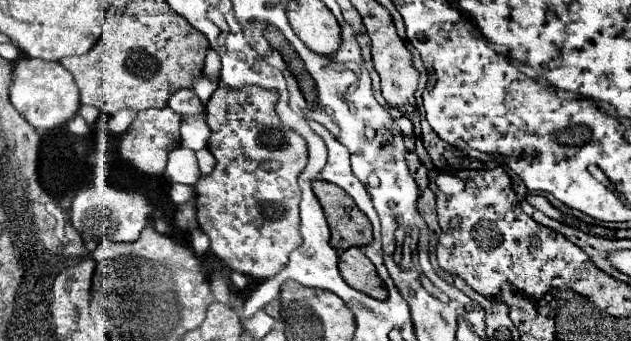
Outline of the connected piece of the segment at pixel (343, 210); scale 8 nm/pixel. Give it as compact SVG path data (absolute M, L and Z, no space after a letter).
M314 181L312 189L324 209L332 233L330 247L346 251L350 247L364 247L372 241L372 225L368 217L354 205L348 193L328 181Z

